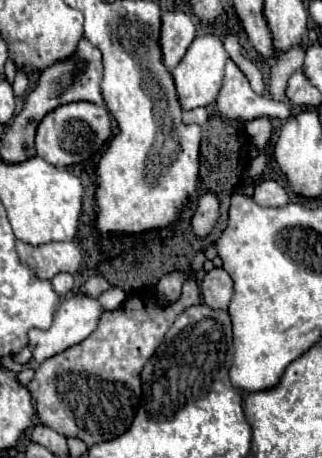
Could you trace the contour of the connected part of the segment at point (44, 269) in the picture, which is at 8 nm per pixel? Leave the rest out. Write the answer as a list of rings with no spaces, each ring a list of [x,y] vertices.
[[[18,241],[16,251],[22,263],[34,267],[36,275],[42,279],[52,279],[60,271],[74,273],[80,267],[80,251],[76,243],[50,241],[44,245],[30,245]]]

